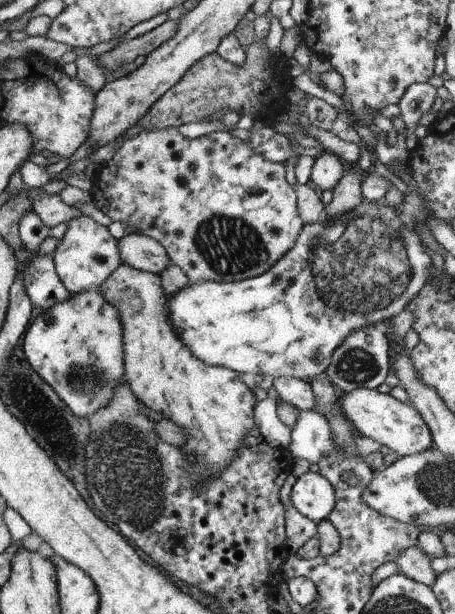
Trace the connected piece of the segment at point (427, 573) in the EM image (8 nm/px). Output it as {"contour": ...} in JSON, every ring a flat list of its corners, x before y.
{"contour":[[415,545,402,550,392,562,395,563,398,573,431,588,436,580,436,574,430,568,430,560,431,557]]}

